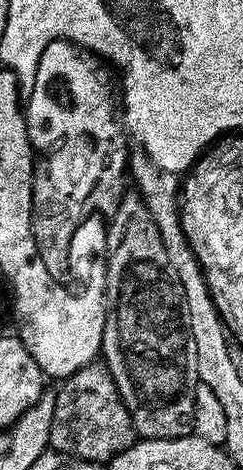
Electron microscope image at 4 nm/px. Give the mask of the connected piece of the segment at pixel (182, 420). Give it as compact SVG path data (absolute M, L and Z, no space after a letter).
M126 192L113 214L109 215L110 227L104 230L104 336L102 337L101 357L104 364L110 369L112 380L118 389L118 398L124 404L128 416L134 425L135 435L143 438L185 438L194 429L194 401L200 387L198 369L196 368L196 348L190 335L190 324L186 320L186 307L182 296L182 286L178 282L176 272L168 260L168 252L164 252L161 234L158 231L158 222L153 220L145 200L138 192Z

